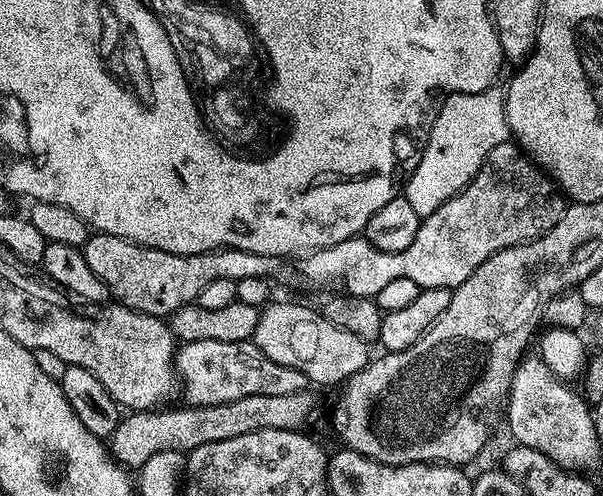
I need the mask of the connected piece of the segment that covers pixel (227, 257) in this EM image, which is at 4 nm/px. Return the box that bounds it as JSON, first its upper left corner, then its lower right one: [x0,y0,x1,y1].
[84,232,297,318]

